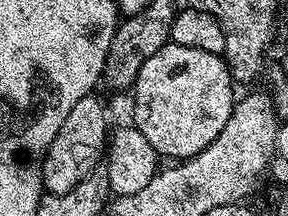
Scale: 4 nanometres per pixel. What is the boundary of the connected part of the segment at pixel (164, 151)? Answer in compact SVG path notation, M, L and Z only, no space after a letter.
M165 44L144 62L144 66L140 66L140 74L134 80L133 127L138 128L144 138L148 138L152 150L156 150L159 157L171 156L174 162L189 160L204 151L224 129L236 103L234 91L236 85L230 76L230 67L222 56L208 54L208 50L192 50L192 46Z

